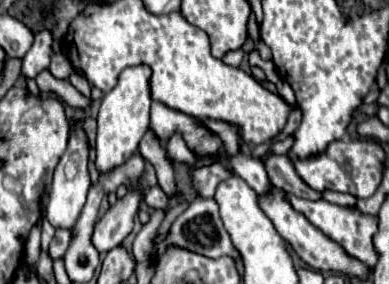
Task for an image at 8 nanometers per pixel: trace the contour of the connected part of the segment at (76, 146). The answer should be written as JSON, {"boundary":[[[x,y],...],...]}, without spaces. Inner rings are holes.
{"boundary":[[[75,124],[71,128],[71,136],[69,136],[69,146],[67,146],[67,152],[63,154],[63,158],[59,160],[59,166],[55,170],[55,176],[53,176],[53,184],[51,184],[51,190],[49,190],[49,202],[47,202],[47,220],[53,228],[73,228],[81,210],[83,210],[83,204],[85,204],[85,198],[87,198],[87,192],[89,192],[89,174],[87,174],[87,154],[89,154],[89,146],[87,146],[87,136],[81,128],[81,124]]]}

